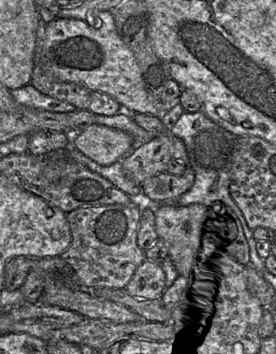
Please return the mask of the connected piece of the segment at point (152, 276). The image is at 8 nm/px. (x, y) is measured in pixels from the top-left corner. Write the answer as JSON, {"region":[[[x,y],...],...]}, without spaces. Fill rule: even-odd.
{"region":[[[146,259],[135,270],[125,291],[136,299],[155,299],[165,291],[165,273],[160,264]]]}

